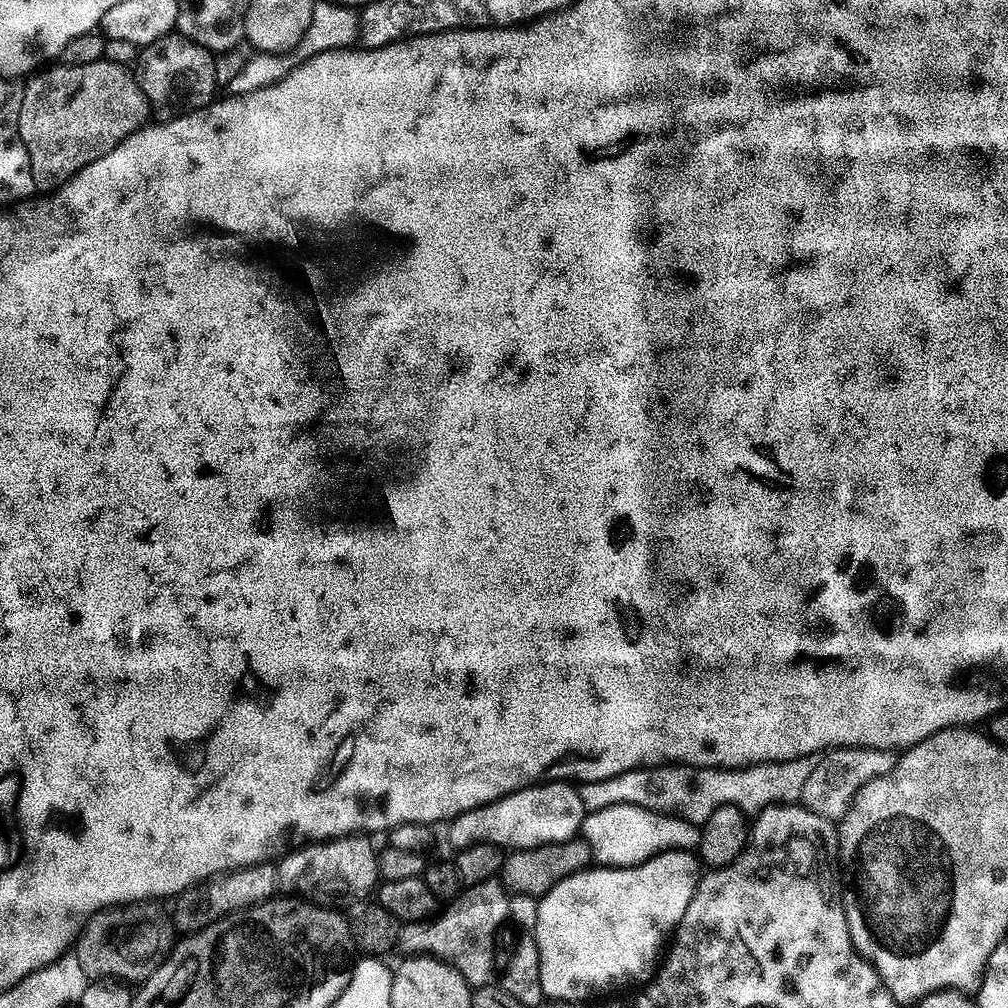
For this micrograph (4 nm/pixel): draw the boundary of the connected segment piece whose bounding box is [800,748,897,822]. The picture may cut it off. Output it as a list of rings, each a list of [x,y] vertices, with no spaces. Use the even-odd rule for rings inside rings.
[[[833,748],[817,759],[806,786],[802,786],[800,800],[803,807],[822,818],[839,822],[850,810],[856,796],[876,776],[884,776],[896,765],[897,757],[886,748]]]

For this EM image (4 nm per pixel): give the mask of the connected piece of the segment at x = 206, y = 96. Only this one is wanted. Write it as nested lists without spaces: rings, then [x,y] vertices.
[[[169,34],[158,42],[143,45],[139,53],[139,66],[140,89],[142,94],[146,94],[151,115],[157,121],[173,120],[176,116],[205,108],[217,95],[216,56],[185,36]]]

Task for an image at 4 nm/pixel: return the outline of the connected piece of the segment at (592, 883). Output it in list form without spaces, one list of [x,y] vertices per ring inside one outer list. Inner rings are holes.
[[[677,850],[663,852],[641,864],[629,868],[605,868],[603,866],[589,866],[581,872],[575,872],[558,882],[538,900],[538,922],[534,935],[538,942],[538,954],[542,962],[542,990],[545,997],[551,1000],[588,1000],[591,996],[600,996],[603,992],[616,992],[619,988],[628,988],[631,984],[643,986],[656,975],[658,965],[662,960],[662,953],[669,943],[670,937],[680,925],[682,914],[686,914],[686,906],[690,906],[690,898],[694,898],[696,883],[702,875],[702,864],[691,851]]]

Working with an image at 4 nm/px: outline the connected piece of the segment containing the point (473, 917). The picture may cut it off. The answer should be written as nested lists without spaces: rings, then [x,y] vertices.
[[[496,878],[465,887],[445,907],[449,908],[444,913],[441,911],[427,920],[413,920],[405,923],[400,930],[399,947],[401,949],[404,947],[405,953],[408,954],[431,954],[437,960],[445,960],[447,964],[454,966],[454,970],[458,970],[458,974],[462,974],[462,978],[466,978],[468,984],[487,985],[491,981],[488,979],[492,976],[492,935],[495,934],[496,927],[500,923],[508,920],[508,897],[509,893],[504,885]]]

